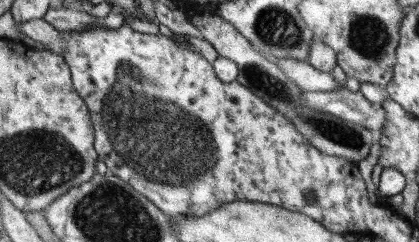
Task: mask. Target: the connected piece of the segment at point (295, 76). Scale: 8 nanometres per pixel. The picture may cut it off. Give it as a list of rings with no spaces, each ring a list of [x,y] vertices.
[[[277,59],[273,63],[283,75],[287,75],[291,81],[297,83],[301,93],[327,93],[327,91],[339,91],[341,87],[333,81],[331,73],[321,73],[313,69],[309,63],[293,61],[293,59]]]

